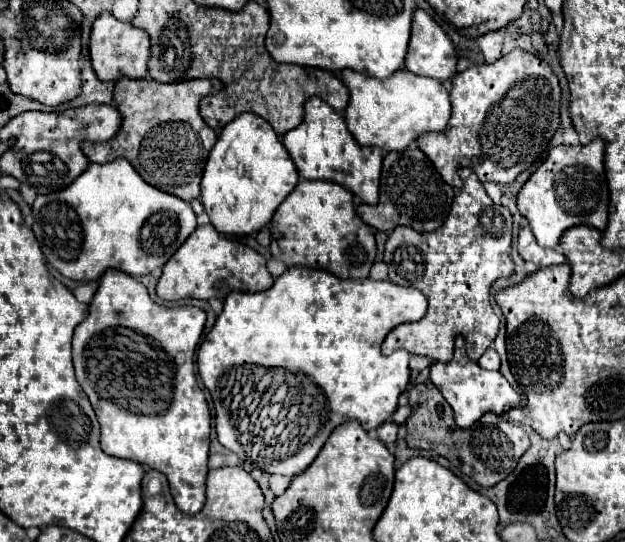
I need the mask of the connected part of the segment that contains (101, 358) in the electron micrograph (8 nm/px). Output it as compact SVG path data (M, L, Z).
M107 270L89 304L89 316L73 334L75 376L97 414L101 426L101 450L109 456L127 458L163 472L169 480L177 508L185 514L197 514L205 502L211 412L203 390L195 380L195 350L203 326L205 312L201 308L159 306L149 298L147 288L133 276L119 270Z

